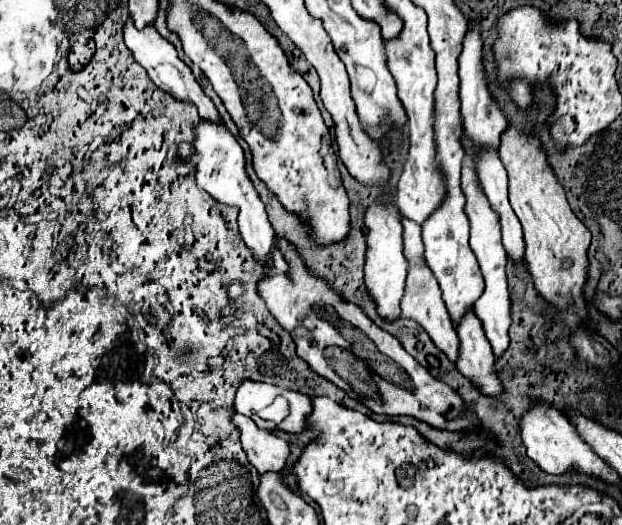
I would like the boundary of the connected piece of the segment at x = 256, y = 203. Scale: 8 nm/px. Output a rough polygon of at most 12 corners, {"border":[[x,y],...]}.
{"border":[[201,120],[197,186],[239,208],[239,230],[271,276],[289,276],[245,156],[223,124]]}

